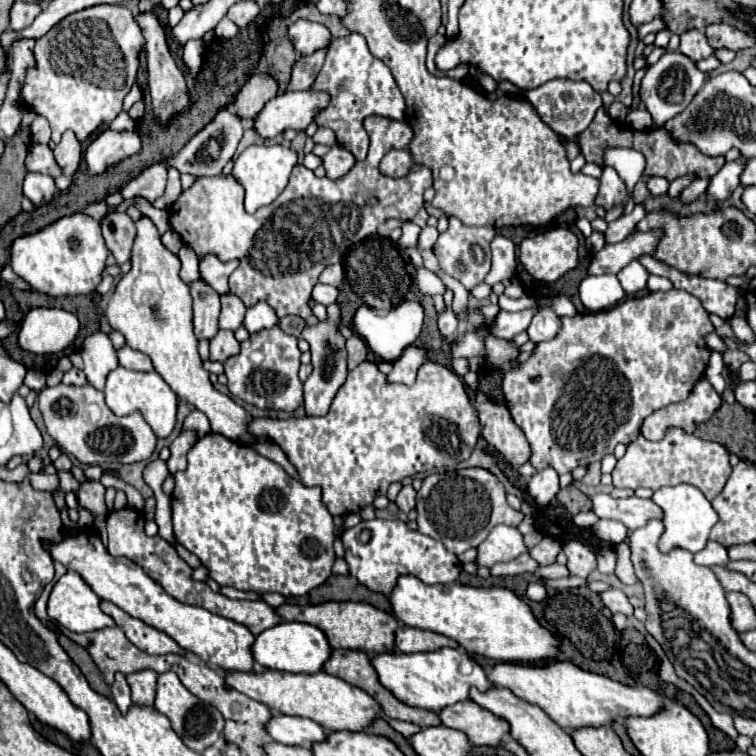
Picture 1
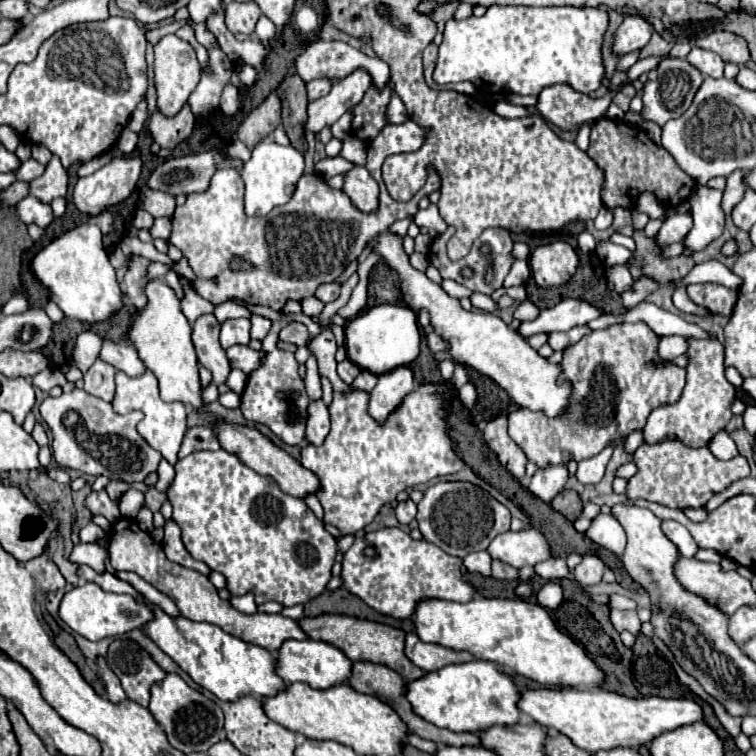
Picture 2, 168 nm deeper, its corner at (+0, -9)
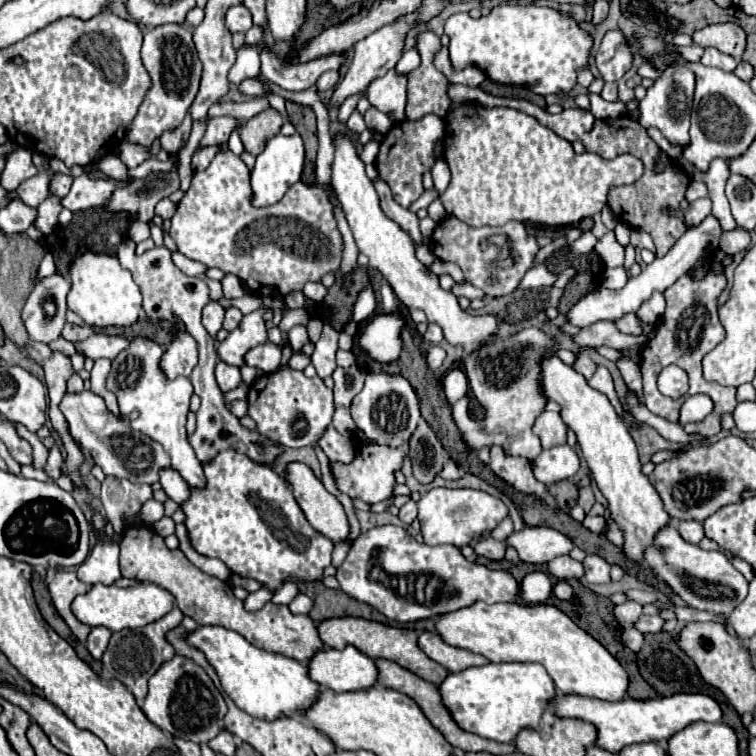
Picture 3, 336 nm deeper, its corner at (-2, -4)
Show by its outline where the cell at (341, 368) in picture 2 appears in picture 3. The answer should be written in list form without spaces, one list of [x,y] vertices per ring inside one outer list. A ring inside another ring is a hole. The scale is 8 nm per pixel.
[[[351,366],[351,368],[337,368],[333,372],[333,380],[335,380],[335,386],[333,386],[333,394],[335,394],[335,408],[343,406],[343,408],[349,408],[351,406],[351,400],[361,392],[363,388],[363,382],[365,382],[365,374],[357,368],[357,366]]]

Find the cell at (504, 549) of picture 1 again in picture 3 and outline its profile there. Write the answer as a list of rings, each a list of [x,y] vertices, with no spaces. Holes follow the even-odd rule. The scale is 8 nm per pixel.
[[[525,526],[521,532],[513,532],[505,544],[517,548],[519,558],[529,564],[547,564],[555,556],[565,556],[573,550],[573,542],[567,536],[547,526]]]

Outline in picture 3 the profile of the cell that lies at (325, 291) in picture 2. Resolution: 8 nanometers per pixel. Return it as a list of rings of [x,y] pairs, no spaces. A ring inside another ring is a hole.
[[[307,282],[307,284],[303,286],[303,294],[305,294],[309,300],[313,300],[313,302],[321,302],[321,300],[325,298],[325,294],[327,294],[327,288],[325,288],[321,282]]]

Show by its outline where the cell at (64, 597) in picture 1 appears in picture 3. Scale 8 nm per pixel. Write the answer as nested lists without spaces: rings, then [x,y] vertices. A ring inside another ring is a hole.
[[[95,584],[87,594],[77,596],[71,604],[73,614],[89,626],[105,626],[111,632],[119,632],[125,628],[141,628],[151,622],[161,620],[165,614],[173,610],[175,596],[167,590],[163,590],[157,584],[135,584],[129,588],[119,588],[119,586],[105,586],[105,584]]]

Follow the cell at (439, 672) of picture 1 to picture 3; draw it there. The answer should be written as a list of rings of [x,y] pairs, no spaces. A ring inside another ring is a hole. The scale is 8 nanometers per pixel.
[[[491,662],[467,668],[459,674],[449,674],[439,686],[439,692],[445,706],[451,710],[453,720],[463,730],[495,742],[513,742],[525,728],[539,730],[541,716],[555,698],[555,684],[541,664]]]

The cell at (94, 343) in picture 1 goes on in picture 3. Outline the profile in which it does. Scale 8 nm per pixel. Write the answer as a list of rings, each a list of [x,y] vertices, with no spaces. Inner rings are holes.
[[[101,358],[101,360],[95,360],[95,366],[91,370],[91,392],[95,392],[97,396],[101,396],[107,404],[107,410],[113,414],[113,416],[121,416],[119,412],[119,406],[117,406],[117,398],[105,388],[105,378],[109,374],[109,368],[111,368],[111,360],[107,358]]]

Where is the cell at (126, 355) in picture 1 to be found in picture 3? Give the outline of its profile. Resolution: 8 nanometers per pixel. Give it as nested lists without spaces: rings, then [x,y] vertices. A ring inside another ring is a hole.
[[[93,334],[85,340],[75,342],[75,350],[87,358],[109,358],[113,360],[121,350],[129,346],[129,340],[123,336],[107,336],[107,334]]]

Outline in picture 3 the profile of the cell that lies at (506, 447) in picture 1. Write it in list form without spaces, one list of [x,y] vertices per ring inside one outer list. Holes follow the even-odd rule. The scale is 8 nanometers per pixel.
[[[491,446],[491,462],[489,468],[495,476],[511,484],[517,492],[535,496],[539,500],[547,498],[545,484],[539,484],[531,472],[531,462],[521,456],[507,456],[499,446]]]

